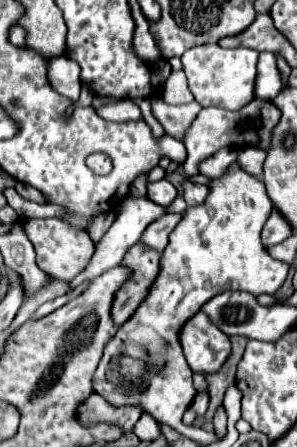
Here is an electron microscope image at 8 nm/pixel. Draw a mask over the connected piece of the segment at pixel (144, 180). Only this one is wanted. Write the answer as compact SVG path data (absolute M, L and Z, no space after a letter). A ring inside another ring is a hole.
M148 173L138 175L138 179L134 179L134 183L130 187L132 197L146 197L146 185L148 185Z

